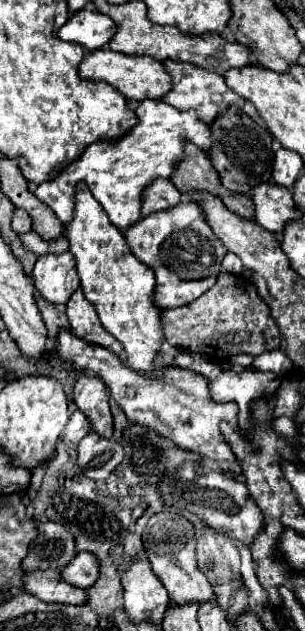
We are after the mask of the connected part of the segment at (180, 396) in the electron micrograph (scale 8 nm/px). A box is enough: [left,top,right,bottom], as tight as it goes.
[56,330,240,474]

